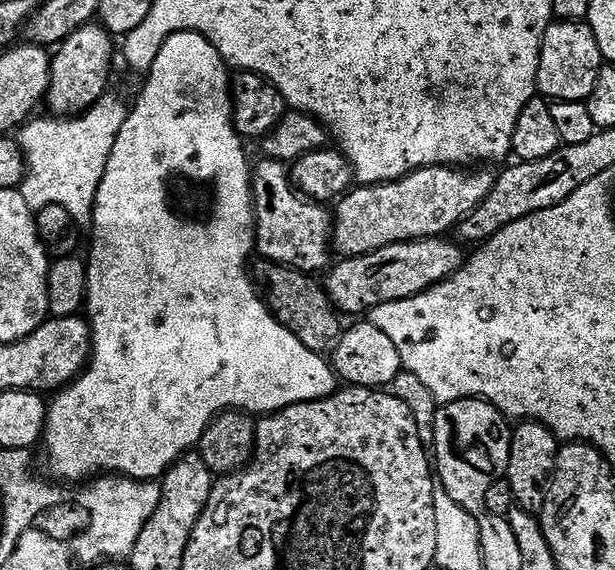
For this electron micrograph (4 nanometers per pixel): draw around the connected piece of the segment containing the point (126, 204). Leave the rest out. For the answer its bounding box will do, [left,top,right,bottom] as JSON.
[42,32,338,482]

